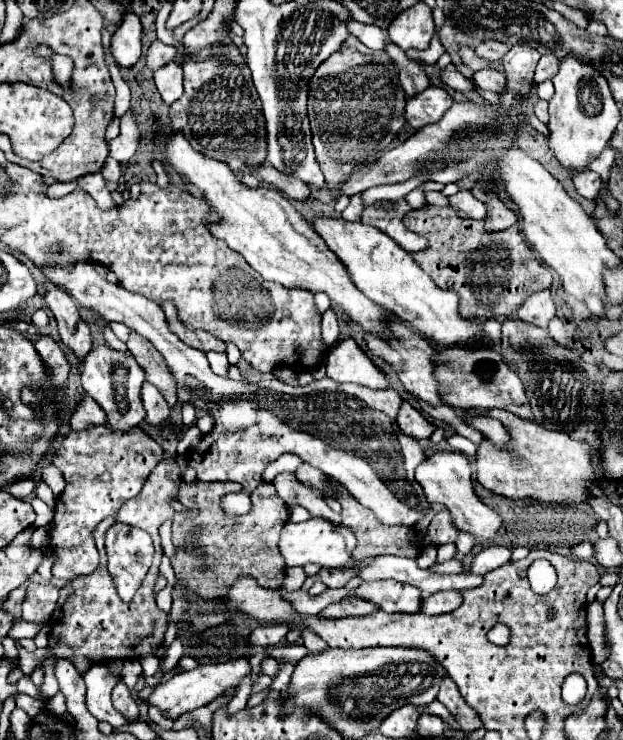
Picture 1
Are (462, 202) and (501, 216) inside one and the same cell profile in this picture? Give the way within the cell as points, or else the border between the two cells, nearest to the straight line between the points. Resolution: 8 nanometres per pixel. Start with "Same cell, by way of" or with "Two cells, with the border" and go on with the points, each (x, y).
Two cells, with the border (471, 191), (472, 194), (478, 200), (480, 200), (480, 202), (483, 202), (486, 205), (487, 210)

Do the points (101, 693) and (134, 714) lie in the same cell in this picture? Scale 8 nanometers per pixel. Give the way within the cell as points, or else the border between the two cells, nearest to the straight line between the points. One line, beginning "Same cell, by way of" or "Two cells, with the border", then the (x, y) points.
Two cells, with the border (121, 681), (116, 685), (114, 690), (112, 690), (112, 702), (114, 708), (120, 714), (122, 714), (122, 716), (126, 718), (126, 720), (129, 723)

